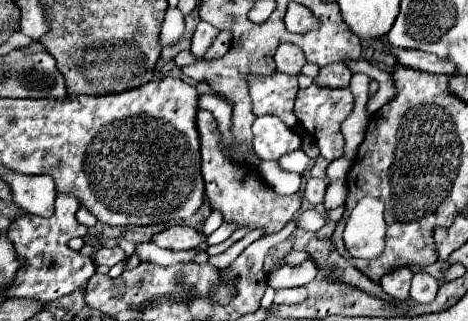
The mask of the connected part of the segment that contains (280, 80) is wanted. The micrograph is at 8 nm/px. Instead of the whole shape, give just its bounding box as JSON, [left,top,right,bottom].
[249,71,297,127]

